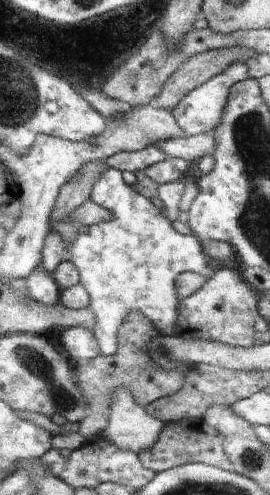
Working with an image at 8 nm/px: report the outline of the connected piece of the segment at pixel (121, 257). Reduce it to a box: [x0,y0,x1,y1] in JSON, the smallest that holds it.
[42,169,216,355]

